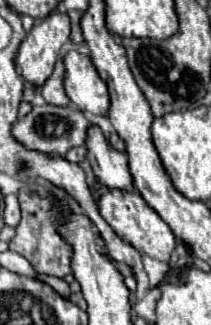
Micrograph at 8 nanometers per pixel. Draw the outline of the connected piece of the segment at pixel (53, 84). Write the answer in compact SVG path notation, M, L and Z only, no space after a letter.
M57 60L53 74L41 86L41 96L45 98L47 104L53 104L53 106L67 106L69 104L69 98L63 90L63 74L65 74L65 66L61 60Z

